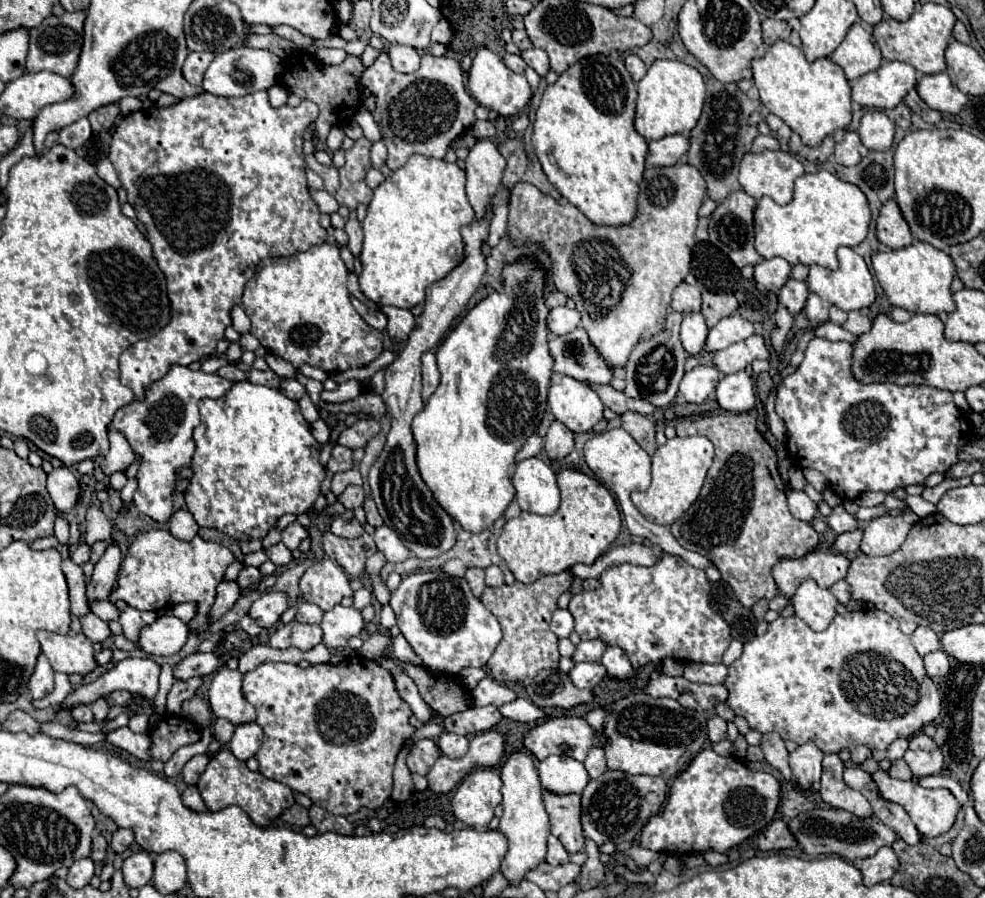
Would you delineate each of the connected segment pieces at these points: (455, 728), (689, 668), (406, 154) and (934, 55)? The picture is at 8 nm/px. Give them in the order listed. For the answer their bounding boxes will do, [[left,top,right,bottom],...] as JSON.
[[445,705,503,735],[683,663,727,683],[363,53,477,171],[873,3,957,75]]

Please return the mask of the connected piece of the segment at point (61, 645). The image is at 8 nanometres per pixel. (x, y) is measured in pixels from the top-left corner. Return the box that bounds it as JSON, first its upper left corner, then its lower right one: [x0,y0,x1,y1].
[37,631,97,675]

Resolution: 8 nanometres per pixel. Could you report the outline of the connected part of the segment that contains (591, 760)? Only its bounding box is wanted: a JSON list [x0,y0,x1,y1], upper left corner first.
[583,745,607,779]

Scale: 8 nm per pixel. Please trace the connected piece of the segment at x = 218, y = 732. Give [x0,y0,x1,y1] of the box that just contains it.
[213,719,235,745]

